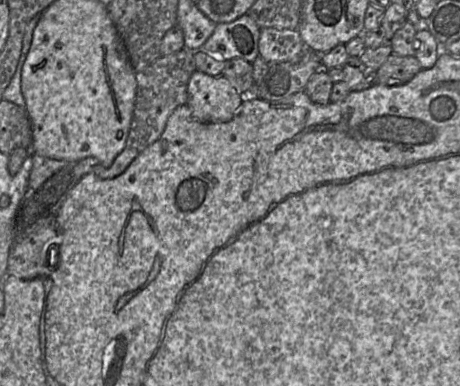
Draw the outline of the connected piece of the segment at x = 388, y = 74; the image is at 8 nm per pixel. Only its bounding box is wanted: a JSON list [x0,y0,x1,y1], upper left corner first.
[377,54,422,85]

